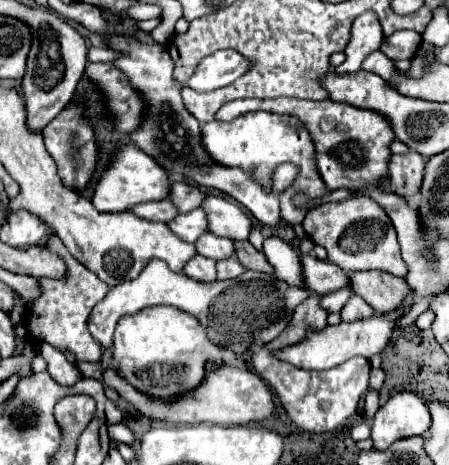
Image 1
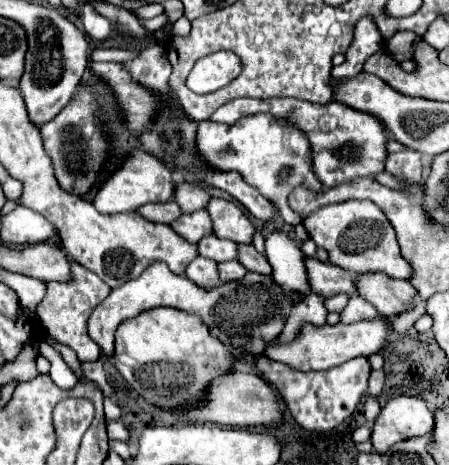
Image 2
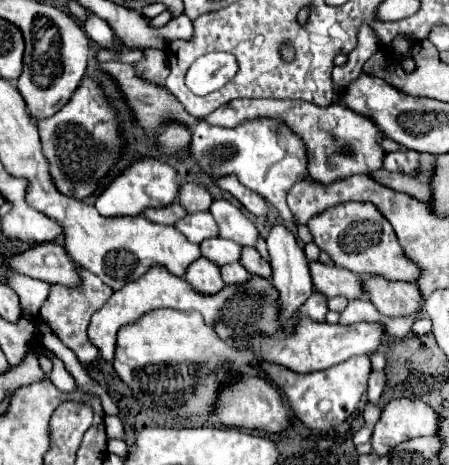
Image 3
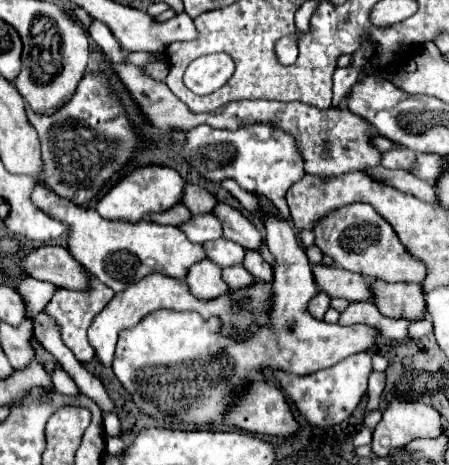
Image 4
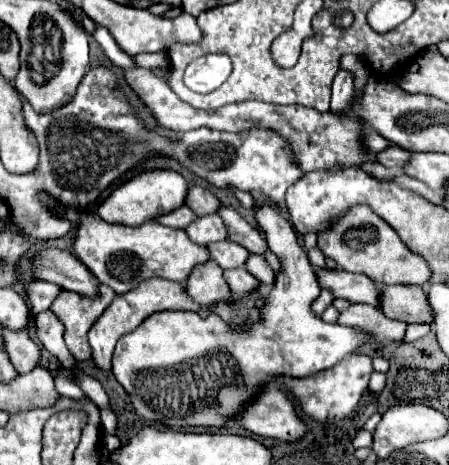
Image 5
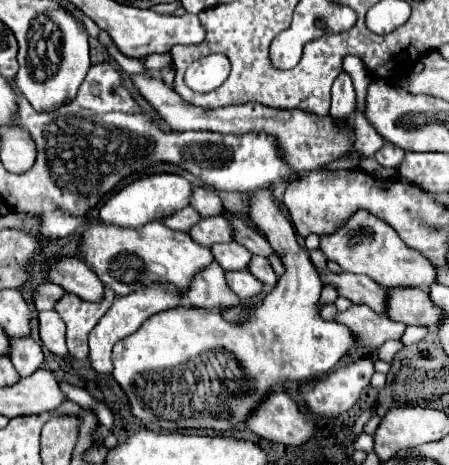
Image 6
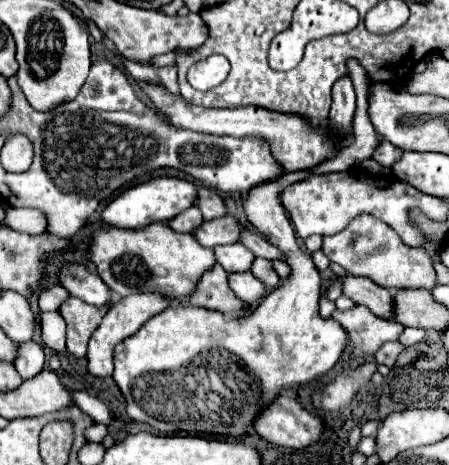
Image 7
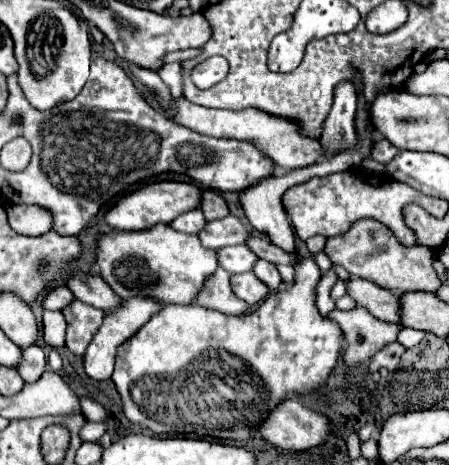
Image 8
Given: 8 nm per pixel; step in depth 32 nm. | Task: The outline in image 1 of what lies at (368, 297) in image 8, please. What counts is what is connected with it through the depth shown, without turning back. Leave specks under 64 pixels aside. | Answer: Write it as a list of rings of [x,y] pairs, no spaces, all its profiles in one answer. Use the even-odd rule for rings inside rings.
[[[302,254],[302,280],[308,290],[322,296],[348,286],[348,272],[344,272],[332,262],[318,260],[310,254]]]

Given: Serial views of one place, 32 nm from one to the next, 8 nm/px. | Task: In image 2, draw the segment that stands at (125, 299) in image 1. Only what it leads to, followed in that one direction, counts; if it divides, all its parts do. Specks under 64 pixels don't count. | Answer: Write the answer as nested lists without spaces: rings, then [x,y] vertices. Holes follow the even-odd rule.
[[[156,262],[156,264],[148,266],[136,280],[124,282],[120,288],[114,288],[108,294],[108,298],[94,308],[94,312],[88,320],[88,334],[102,348],[102,352],[106,356],[112,356],[114,332],[120,322],[124,322],[126,318],[132,318],[148,308],[172,306],[172,308],[202,316],[204,324],[206,324],[206,318],[214,318],[214,322],[208,324],[210,334],[214,338],[218,338],[220,342],[228,344],[230,348],[242,350],[252,340],[252,332],[256,336],[260,332],[260,326],[266,322],[272,324],[272,330],[270,330],[272,338],[268,338],[268,342],[274,340],[282,332],[290,308],[294,308],[294,304],[300,298],[302,298],[302,294],[298,294],[298,292],[292,292],[292,296],[288,298],[284,294],[284,290],[280,290],[280,286],[274,282],[272,276],[264,276],[264,274],[256,274],[256,272],[246,272],[242,282],[222,282],[216,288],[196,288],[196,284],[192,284],[192,280],[188,280],[186,276],[176,276],[174,272],[170,272],[170,268],[166,264]]]

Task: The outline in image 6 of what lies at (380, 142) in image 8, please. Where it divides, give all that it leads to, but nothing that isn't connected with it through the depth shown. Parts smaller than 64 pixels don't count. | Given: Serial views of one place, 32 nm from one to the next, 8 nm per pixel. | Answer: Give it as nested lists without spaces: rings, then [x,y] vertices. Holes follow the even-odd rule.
[[[386,142],[384,148],[374,154],[374,158],[376,158],[382,166],[388,166],[388,168],[400,164],[400,160],[404,160],[404,156],[406,156],[406,152],[400,150],[400,148],[396,148],[396,146],[390,144],[390,142]]]

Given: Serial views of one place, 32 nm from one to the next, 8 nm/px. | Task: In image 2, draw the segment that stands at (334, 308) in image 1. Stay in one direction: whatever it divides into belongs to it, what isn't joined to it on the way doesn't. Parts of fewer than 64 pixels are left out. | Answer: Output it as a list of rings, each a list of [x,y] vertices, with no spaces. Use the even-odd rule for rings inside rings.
[[[330,296],[324,300],[324,306],[328,312],[342,312],[346,302],[348,302],[348,296]]]

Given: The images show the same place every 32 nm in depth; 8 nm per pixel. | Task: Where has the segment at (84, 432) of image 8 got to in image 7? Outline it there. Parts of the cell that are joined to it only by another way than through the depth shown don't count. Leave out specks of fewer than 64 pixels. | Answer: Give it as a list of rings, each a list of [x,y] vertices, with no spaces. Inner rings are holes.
[[[95,423],[86,430],[85,434],[89,442],[101,443],[108,434],[108,428],[104,424]]]

